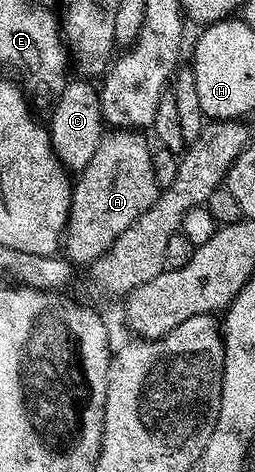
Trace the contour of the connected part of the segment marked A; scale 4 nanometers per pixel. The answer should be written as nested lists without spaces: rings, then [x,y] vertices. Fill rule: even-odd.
[[[113,129],[106,132],[95,155],[74,182],[65,236],[62,237],[64,256],[74,264],[92,264],[111,244],[155,203],[160,185],[155,179],[153,149],[145,146],[140,132]]]

